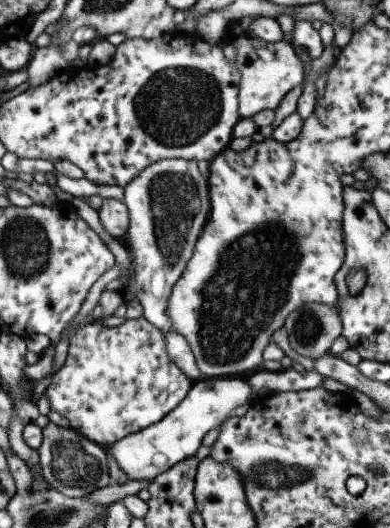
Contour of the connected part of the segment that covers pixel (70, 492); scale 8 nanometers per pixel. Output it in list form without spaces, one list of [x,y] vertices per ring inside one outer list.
[[[49,421],[43,430],[43,442],[37,449],[41,473],[50,489],[58,490],[68,497],[82,497],[112,483],[108,470],[106,448],[90,441],[76,430],[54,425]]]

